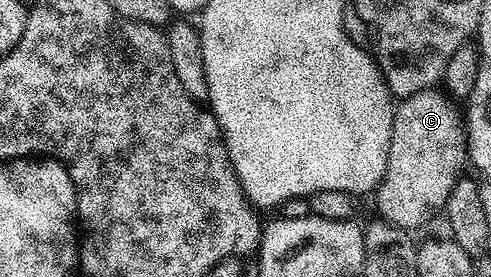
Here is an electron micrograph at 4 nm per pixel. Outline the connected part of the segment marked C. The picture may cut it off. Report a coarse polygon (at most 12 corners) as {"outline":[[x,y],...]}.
{"outline":[[450,93],[397,102],[377,216],[414,231],[468,165]]}

